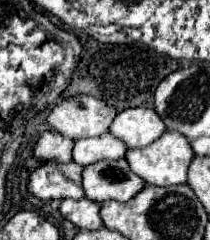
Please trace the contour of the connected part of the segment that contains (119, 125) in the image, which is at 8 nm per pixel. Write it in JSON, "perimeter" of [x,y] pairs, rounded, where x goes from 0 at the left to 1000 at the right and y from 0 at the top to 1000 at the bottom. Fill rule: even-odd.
{"perimeter":[[[686,442],[562,467],[543,517],[524,525],[524,550],[581,592],[600,592],[610,617],[705,608],[743,575],[762,575],[781,542],[790,525],[752,492],[752,475],[724,450],[686,450]]]}

